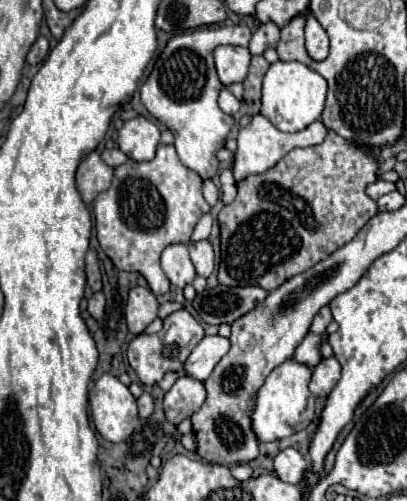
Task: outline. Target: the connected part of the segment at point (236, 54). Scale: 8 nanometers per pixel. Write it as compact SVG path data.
M219 46L215 50L215 66L221 82L225 86L243 82L247 78L247 68L249 68L251 54L247 48L239 46Z

